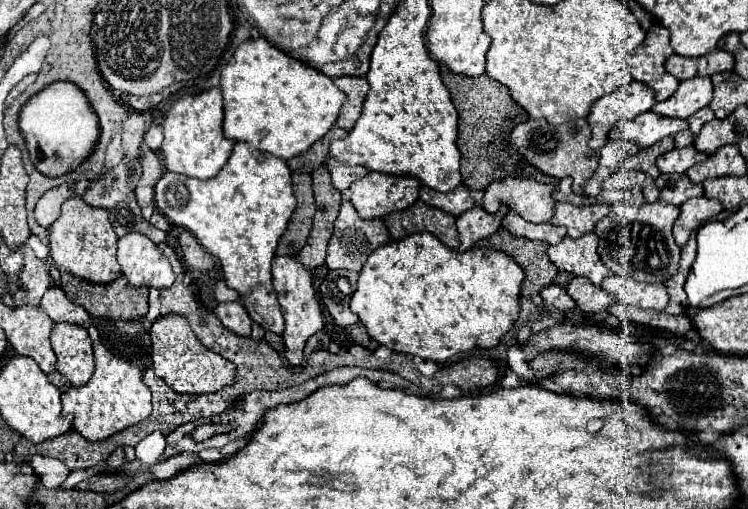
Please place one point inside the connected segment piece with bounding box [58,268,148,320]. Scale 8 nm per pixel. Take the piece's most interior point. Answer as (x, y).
(117, 299)

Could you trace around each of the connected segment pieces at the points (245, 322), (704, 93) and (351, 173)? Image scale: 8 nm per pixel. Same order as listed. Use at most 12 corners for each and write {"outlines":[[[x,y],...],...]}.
{"outlines":[[[240,302],[218,304],[216,316],[228,330],[250,336],[252,320]],[[708,76],[682,80],[654,112],[690,118],[712,100]],[[328,158],[332,186],[340,192],[362,178],[364,166],[348,166]]]}

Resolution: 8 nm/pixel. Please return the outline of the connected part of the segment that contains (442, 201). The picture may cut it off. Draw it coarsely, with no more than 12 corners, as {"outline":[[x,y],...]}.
{"outline":[[468,186],[450,192],[420,188],[420,200],[452,216],[476,206]]}

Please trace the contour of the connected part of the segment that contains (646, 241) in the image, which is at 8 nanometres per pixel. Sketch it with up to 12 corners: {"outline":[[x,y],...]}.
{"outline":[[642,194],[596,224],[606,268],[664,284],[678,268],[680,208]]}

